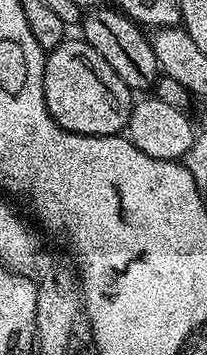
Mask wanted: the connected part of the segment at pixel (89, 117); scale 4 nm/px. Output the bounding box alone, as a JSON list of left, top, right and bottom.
[43,36,134,136]

